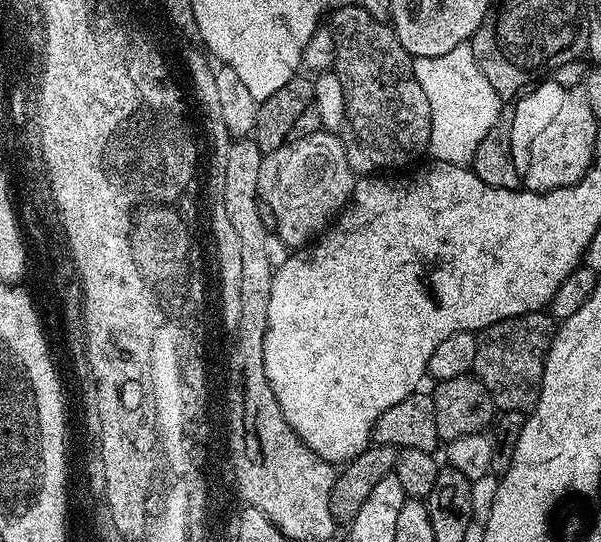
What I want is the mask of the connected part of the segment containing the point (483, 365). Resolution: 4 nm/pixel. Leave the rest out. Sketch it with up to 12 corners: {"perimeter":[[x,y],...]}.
{"perimeter":[[546,311],[491,325],[473,375],[499,412],[539,401],[557,324]]}

